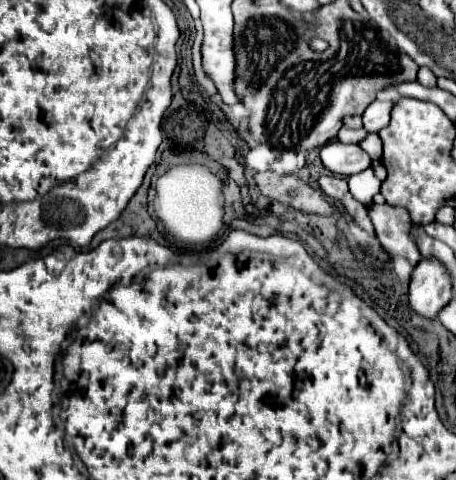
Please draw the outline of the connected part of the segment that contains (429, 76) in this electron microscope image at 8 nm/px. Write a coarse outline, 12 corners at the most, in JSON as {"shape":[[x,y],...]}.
{"shape":[[420,67],[417,80],[435,87],[437,77],[428,67]]}

